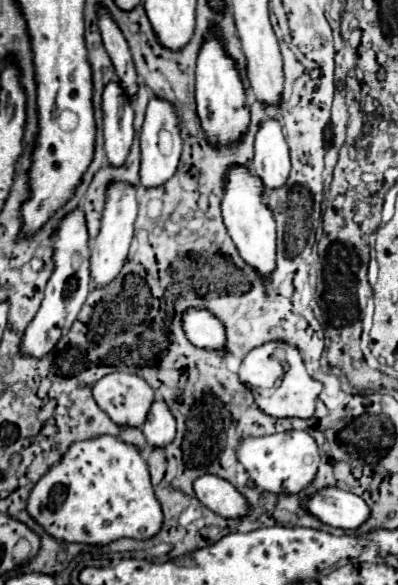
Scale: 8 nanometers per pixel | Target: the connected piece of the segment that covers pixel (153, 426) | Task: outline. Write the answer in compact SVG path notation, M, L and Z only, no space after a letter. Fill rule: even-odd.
M156 398L150 406L146 422L142 424L142 432L150 446L166 446L174 440L176 420L162 398Z

